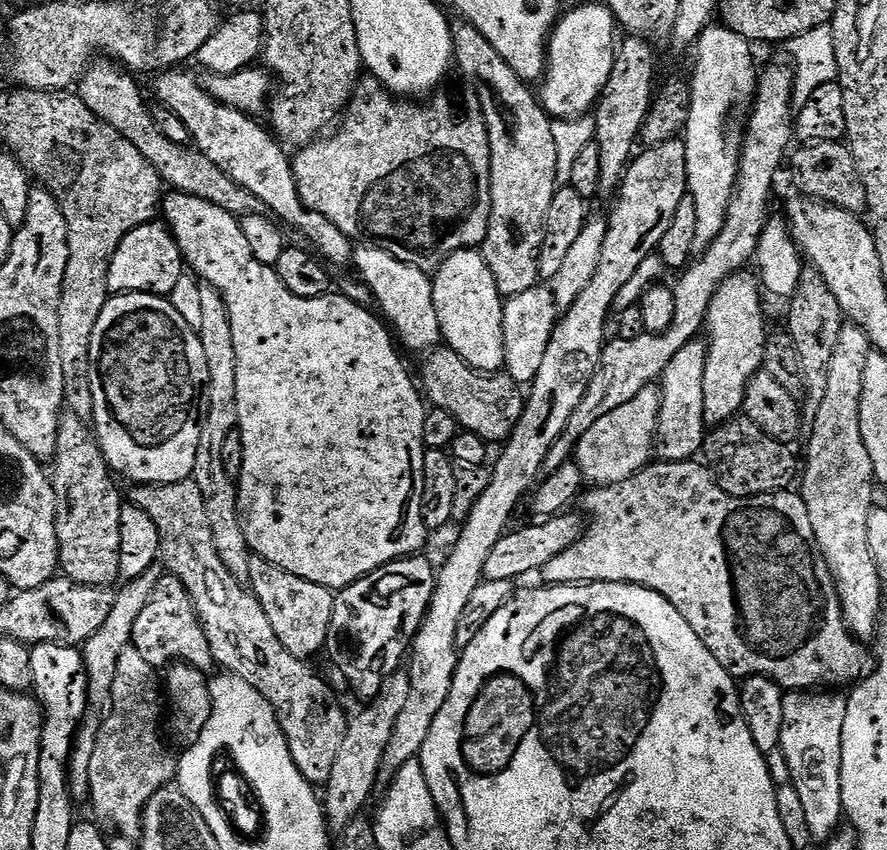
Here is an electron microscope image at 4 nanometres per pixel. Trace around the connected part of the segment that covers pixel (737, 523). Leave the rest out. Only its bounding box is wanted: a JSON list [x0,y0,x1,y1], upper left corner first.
[542,459,861,690]

